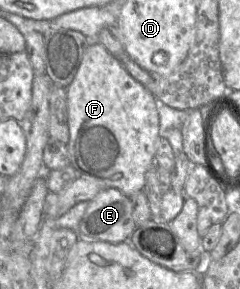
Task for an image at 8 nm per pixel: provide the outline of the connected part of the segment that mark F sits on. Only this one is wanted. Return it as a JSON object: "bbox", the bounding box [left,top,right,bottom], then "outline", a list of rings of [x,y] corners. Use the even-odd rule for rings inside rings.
{"bbox":[66,41,160,197],"outline":[[[97,41],[86,48],[72,83],[66,88],[69,141],[67,145],[70,165],[79,174],[100,189],[115,188],[127,197],[144,189],[145,175],[155,166],[155,154],[160,137],[159,102],[142,84],[136,81]]]}

